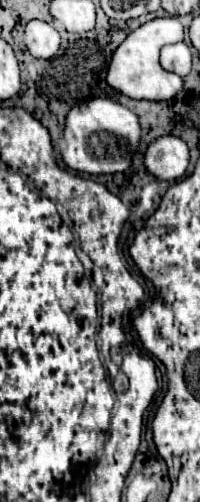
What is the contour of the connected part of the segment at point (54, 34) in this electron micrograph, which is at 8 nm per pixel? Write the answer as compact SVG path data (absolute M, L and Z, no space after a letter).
M30 21L26 27L26 47L32 57L52 59L60 49L60 33L46 21Z

